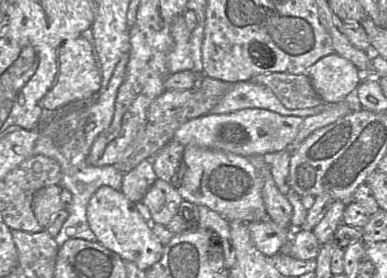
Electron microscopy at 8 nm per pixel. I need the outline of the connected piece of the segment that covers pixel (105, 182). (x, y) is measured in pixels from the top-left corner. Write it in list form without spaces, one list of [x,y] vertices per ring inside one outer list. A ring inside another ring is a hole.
[[[125,54],[117,63],[108,87],[90,105],[79,109],[58,109],[58,112],[46,112],[41,119],[42,132],[35,142],[34,155],[48,156],[59,163],[62,172],[60,186],[72,194],[72,203],[68,209],[69,216],[55,237],[55,242],[59,247],[66,241],[76,238],[97,241],[87,221],[88,203],[101,186],[110,186],[117,190],[121,188],[124,174],[116,166],[92,166],[87,163],[87,156],[94,140],[112,122],[116,96],[124,81],[128,61],[128,54]],[[50,117],[50,124],[43,124]]]

